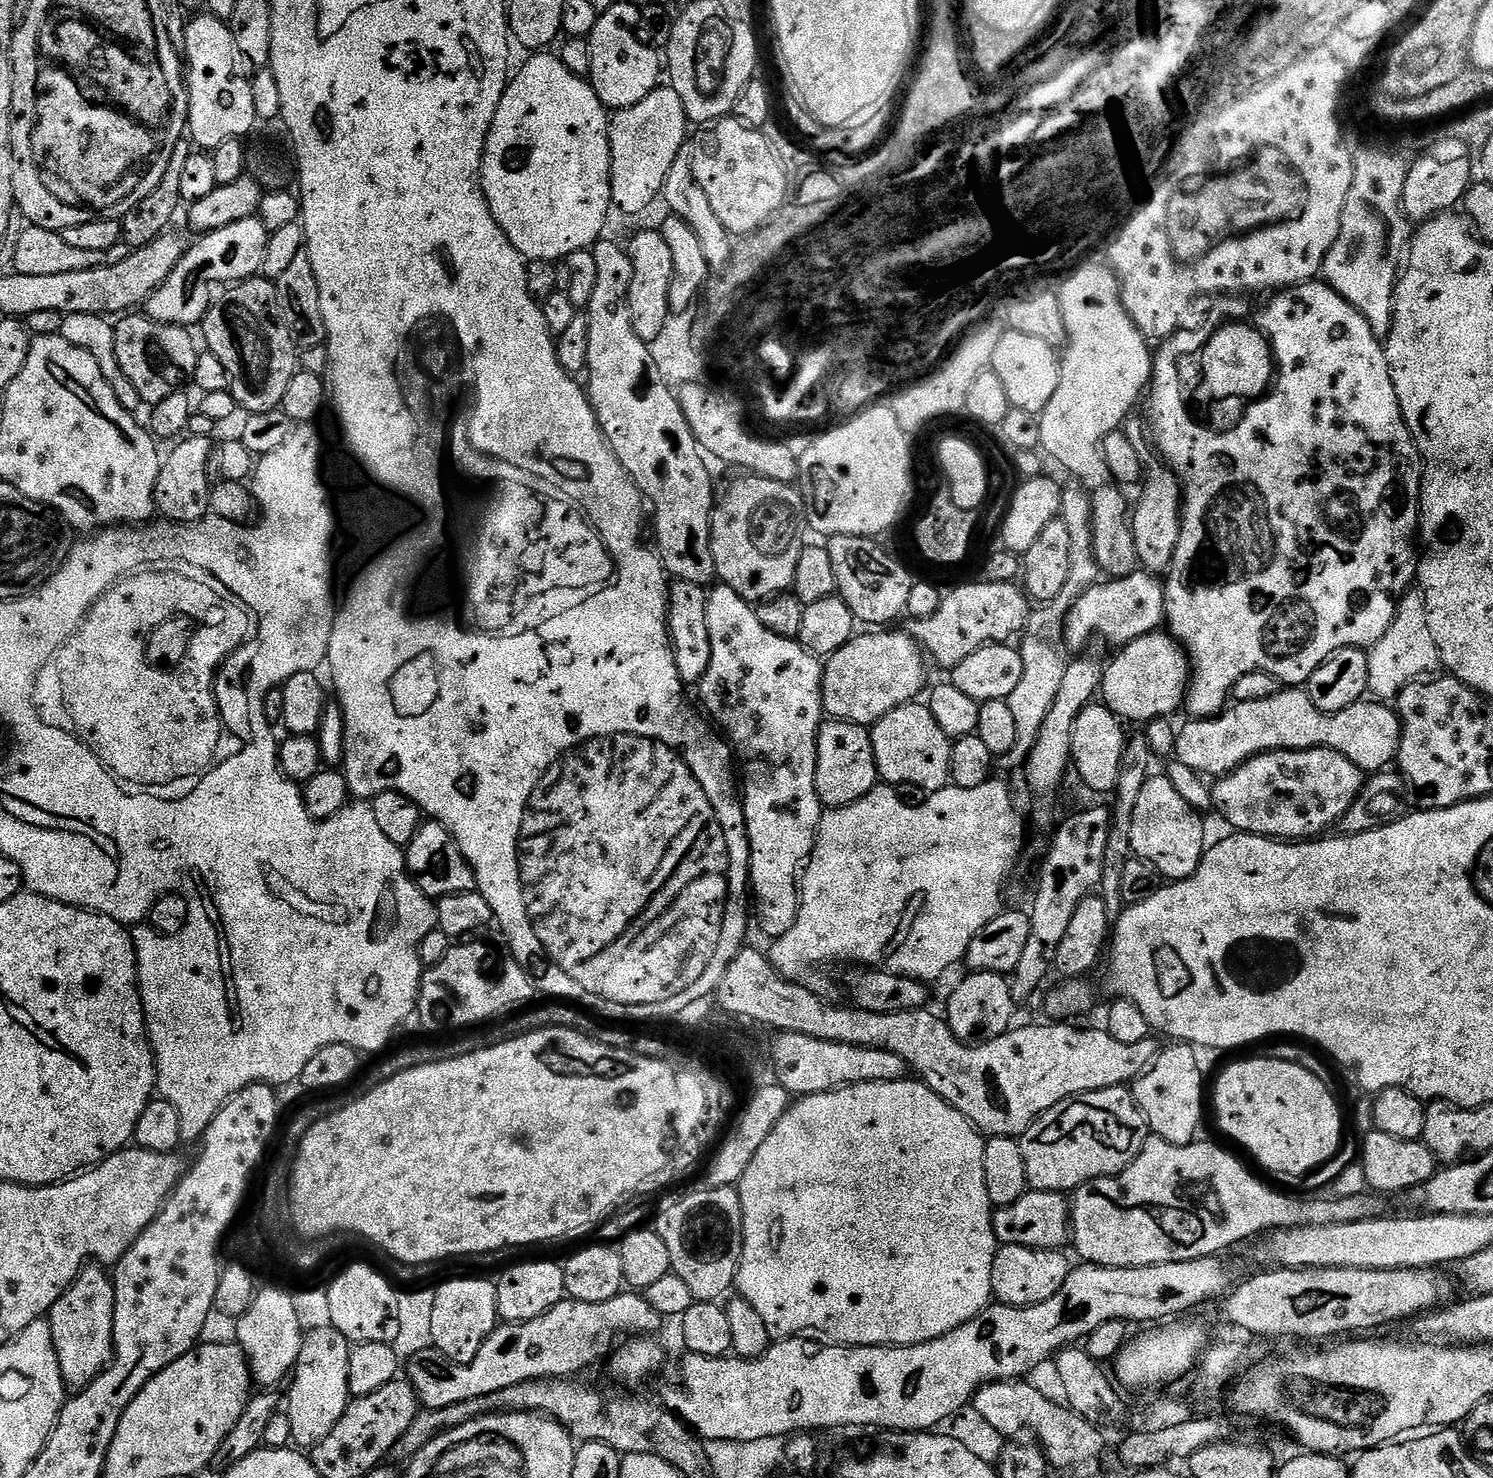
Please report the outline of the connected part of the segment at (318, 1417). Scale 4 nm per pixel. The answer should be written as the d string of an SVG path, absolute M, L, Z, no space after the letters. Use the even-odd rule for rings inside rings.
M325 1326L325 1328L316 1328L313 1332L309 1331L305 1335L304 1341L302 1342L302 1350L298 1354L298 1362L296 1363L295 1369L290 1377L290 1385L292 1389L289 1390L288 1396L286 1392L286 1415L290 1418L290 1426L292 1427L292 1444L300 1450L311 1450L316 1447L318 1442L322 1442L322 1438L326 1438L326 1434L330 1434L330 1430L334 1430L334 1426L341 1418L344 1417L344 1412L348 1408L350 1403L350 1393L348 1389L348 1375L350 1374L350 1356L352 1354L352 1348L350 1342L337 1328L331 1326Z

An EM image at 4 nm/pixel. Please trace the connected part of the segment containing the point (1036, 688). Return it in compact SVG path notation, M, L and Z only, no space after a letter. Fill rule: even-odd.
M1079 486L1065 487L1060 494L1059 519L1064 521L1066 530L1070 530L1070 542L1072 543L1072 569L1066 586L1062 586L1058 598L1047 601L1043 606L1031 613L1028 617L1028 626L1023 633L1024 641L1018 644L1020 657L1022 658L1022 678L1014 694L1008 696L1010 714L1014 718L1014 730L1018 739L1014 742L1014 750L1010 750L1004 756L999 757L998 764L1004 768L1025 767L1026 761L1038 738L1038 730L1042 730L1042 722L1046 722L1046 714L1050 714L1050 706L1054 706L1054 697L1062 687L1062 674L1066 667L1065 653L1058 641L1063 633L1064 619L1072 609L1072 604L1080 597L1085 588L1099 584L1102 573L1096 556L1092 553L1092 497Z

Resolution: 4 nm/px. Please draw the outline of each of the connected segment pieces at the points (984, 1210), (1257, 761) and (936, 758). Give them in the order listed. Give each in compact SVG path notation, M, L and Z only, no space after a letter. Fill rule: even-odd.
M905 1078L905 1079L902 1079L902 1080L895 1080L895 1081L894 1081L894 1082L874 1082L874 1083L873 1083L873 1084L849 1084L849 1085L848 1085L848 1087L846 1087L846 1088L835 1088L835 1089L834 1089L834 1091L832 1091L832 1092L823 1092L823 1093L822 1093L822 1094L814 1094L814 1095L813 1095L813 1096L802 1096L802 1097L799 1097L799 1099L797 1099L797 1100L796 1100L796 1101L795 1101L795 1103L793 1103L793 1104L792 1104L792 1105L791 1105L791 1107L789 1107L789 1109L788 1109L788 1111L787 1111L787 1112L785 1112L785 1113L784 1113L784 1117L782 1117L782 1119L780 1119L780 1120L779 1120L779 1121L778 1121L778 1123L777 1123L777 1124L776 1124L776 1125L775 1125L775 1126L774 1126L774 1130L773 1130L773 1131L772 1131L772 1132L771 1132L771 1134L770 1134L770 1135L768 1135L768 1137L767 1137L767 1138L766 1138L766 1142L762 1142L762 1146L758 1146L758 1154L754 1154L754 1162L750 1162L750 1166L746 1166L746 1174L742 1174L742 1178L741 1178L741 1179L740 1179L740 1182L739 1182L739 1185L738 1185L738 1191L739 1191L739 1193L740 1193L740 1201L741 1201L741 1202L742 1202L742 1218L743 1218L743 1219L744 1219L744 1249L743 1249L743 1250L742 1250L742 1258L741 1258L741 1259L740 1259L740 1269L739 1269L739 1270L738 1270L738 1271L737 1271L737 1272L736 1272L736 1282L735 1282L735 1285L734 1285L734 1288L735 1288L735 1291L736 1291L736 1292L737 1292L737 1293L739 1293L739 1295L740 1295L740 1296L741 1296L741 1297L743 1297L743 1298L744 1298L744 1300L745 1300L745 1301L746 1301L746 1302L748 1302L748 1303L749 1303L749 1304L750 1304L750 1306L752 1306L752 1307L753 1307L753 1308L754 1308L754 1309L756 1309L756 1310L758 1310L758 1315L759 1315L759 1317L761 1317L761 1318L762 1318L762 1319L763 1319L763 1321L764 1321L764 1322L765 1322L765 1324L766 1324L766 1329L767 1329L767 1330L768 1330L768 1331L769 1331L769 1334L770 1334L770 1336L771 1336L771 1337L772 1337L772 1338L796 1338L796 1337L799 1337L799 1336L800 1336L800 1335L801 1335L801 1334L812 1334L812 1333L808 1333L808 1332L825 1332L825 1334L826 1334L826 1335L828 1335L828 1336L833 1336L833 1338L834 1338L834 1339L836 1339L836 1340L833 1340L833 1341L835 1341L835 1343L836 1343L836 1344L837 1344L837 1345L840 1345L840 1346L855 1346L855 1347L858 1347L858 1348L879 1348L879 1347L881 1347L881 1346L907 1346L907 1345L910 1345L910 1344L921 1344L921 1343L922 1343L922 1342L930 1342L930 1341L931 1341L931 1340L937 1340L937 1339L938 1339L938 1338L942 1338L942 1334L950 1334L950 1330L954 1330L954 1329L955 1329L955 1328L957 1328L957 1327L958 1327L958 1326L962 1326L962 1325L963 1325L963 1324L968 1324L968 1323L969 1323L969 1322L971 1322L971 1320L972 1320L972 1319L974 1319L974 1317L975 1317L975 1316L976 1316L976 1315L978 1315L978 1314L979 1314L979 1312L983 1312L983 1311L984 1311L984 1309L985 1309L985 1308L987 1308L987 1307L989 1307L989 1305L991 1305L991 1304L992 1304L992 1303L993 1303L993 1300L994 1300L994 1297L993 1297L993 1294L992 1294L992 1271L993 1271L993 1270L994 1270L994 1258L995 1258L995 1257L996 1257L996 1249L997 1249L997 1247L998 1247L998 1245L997 1245L997 1242L996 1242L996 1235L995 1235L995 1234L994 1234L994 1226L993 1226L993 1225L992 1225L992 1217L993 1217L993 1215L994 1215L994 1209L993 1209L993 1206L992 1206L992 1203L991 1203L991 1202L990 1202L990 1194L986 1194L986 1170L985 1170L985 1169L984 1169L984 1167L983 1167L983 1166L982 1166L982 1158L983 1158L983 1157L984 1157L984 1145L985 1145L985 1143L986 1143L986 1140L985 1140L985 1137L984 1137L984 1136L983 1136L983 1135L982 1135L982 1133L981 1133L981 1131L980 1131L980 1129L979 1129L979 1128L977 1128L977 1127L976 1127L976 1125L975 1125L975 1124L971 1124L971 1123L970 1123L970 1121L969 1121L969 1120L968 1120L968 1117L966 1117L966 1116L964 1116L964 1115L963 1115L963 1114L962 1114L962 1113L960 1113L960 1111L959 1111L959 1110L957 1110L957 1108L955 1108L955 1107L954 1107L954 1106L950 1106L950 1105L949 1105L949 1104L947 1104L947 1103L946 1103L946 1102L945 1102L945 1101L944 1101L944 1100L943 1100L943 1099L942 1099L942 1098L941 1098L941 1097L940 1097L940 1096L939 1096L939 1095L938 1095L938 1094L937 1094L937 1092L935 1092L935 1091L934 1091L934 1090L930 1090L930 1089L929 1089L929 1088L925 1088L925 1087L924 1087L924 1085L923 1085L923 1083L920 1083L920 1082L917 1082L917 1081L916 1081L916 1080L915 1080L915 1079L912 1079L912 1080L913 1080L913 1081L912 1081L912 1080L911 1080L911 1079L912 1079L912 1078Z
M1285 748L1282 752L1261 752L1211 785L1212 807L1224 815L1225 822L1232 827L1229 829L1236 832L1250 832L1253 836L1267 836L1285 842L1304 842L1309 838L1323 837L1331 824L1339 825L1343 821L1346 810L1350 810L1364 788L1365 779L1365 773L1354 766L1350 758L1329 748Z
M913 702L899 704L890 714L886 714L879 722L871 725L872 745L876 759L876 771L879 779L889 786L913 784L921 788L924 794L941 792L949 787L950 750L952 741L934 722L934 714L930 714L927 703Z

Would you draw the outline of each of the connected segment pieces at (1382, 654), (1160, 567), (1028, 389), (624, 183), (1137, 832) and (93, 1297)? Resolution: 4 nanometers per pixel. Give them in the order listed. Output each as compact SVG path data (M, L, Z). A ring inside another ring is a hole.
M1409 590L1399 597L1396 616L1390 622L1390 630L1378 638L1378 642L1367 649L1368 654L1368 692L1377 701L1392 702L1409 682L1419 682L1429 674L1441 671L1438 646L1430 626L1426 622L1426 602L1418 590Z
M1159 463L1147 465L1142 479L1144 489L1141 490L1140 501L1134 504L1134 511L1130 516L1139 567L1153 574L1167 573L1168 567L1172 565L1172 555L1178 546L1182 507L1180 477L1168 467L1167 463Z
M1008 330L993 343L990 353L990 371L998 374L1002 387L1006 389L1006 398L1011 407L1039 414L1044 411L1050 398L1054 398L1054 390L1058 390L1060 377L1060 356L1047 342L1049 343L1040 334Z
M671 85L657 86L641 102L619 109L609 119L611 142L611 198L613 207L624 214L640 214L663 193L670 167L678 151L686 146L690 121L682 98Z
M1149 775L1146 786L1142 786L1142 794L1138 794L1138 806L1134 806L1130 826L1132 855L1154 866L1165 881L1185 880L1194 874L1194 870L1198 870L1206 851L1204 824L1200 821L1202 816L1174 790L1168 775L1156 775Z
M100 1266L85 1267L80 1277L60 1295L58 1302L54 1302L46 1317L56 1347L64 1390L68 1394L86 1390L86 1386L93 1384L112 1362L116 1285L113 1277L103 1271L107 1272Z

